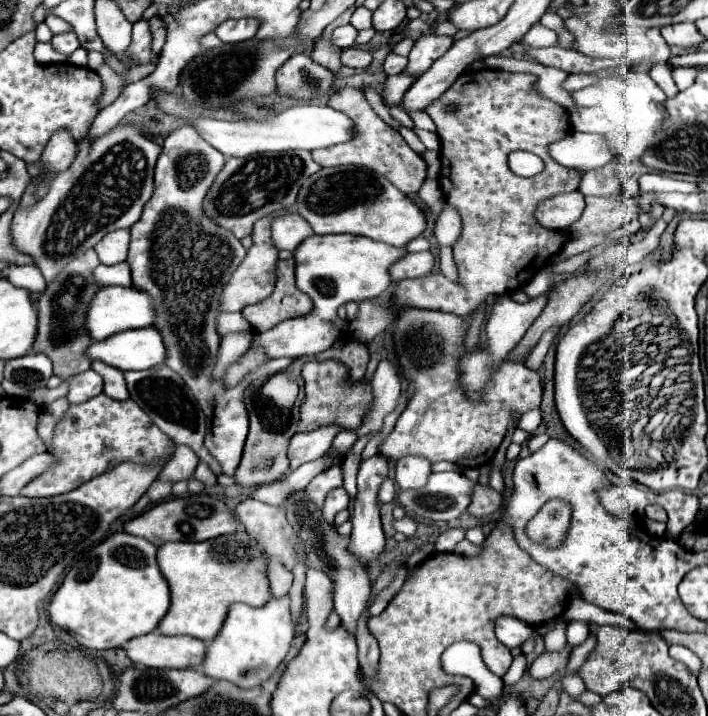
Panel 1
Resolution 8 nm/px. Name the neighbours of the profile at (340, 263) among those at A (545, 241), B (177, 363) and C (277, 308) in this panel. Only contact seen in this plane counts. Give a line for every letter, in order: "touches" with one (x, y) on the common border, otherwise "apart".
A: touches (367, 299)
B: touches (281, 357)
C: touches (302, 291)

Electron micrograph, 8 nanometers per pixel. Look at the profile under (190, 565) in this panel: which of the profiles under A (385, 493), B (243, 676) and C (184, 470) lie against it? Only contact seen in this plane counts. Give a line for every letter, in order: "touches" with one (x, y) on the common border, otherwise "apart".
A: apart
B: touches (229, 607)
C: apart

